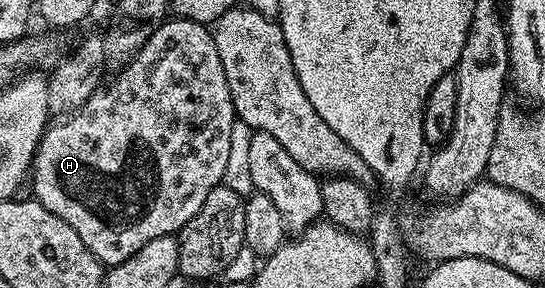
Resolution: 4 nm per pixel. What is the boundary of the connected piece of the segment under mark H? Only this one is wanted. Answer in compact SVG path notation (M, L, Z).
M186 17L166 19L162 22L143 47L131 59L129 65L116 74L117 77L109 86L97 88L83 107L75 113L70 113L64 119L57 119L46 128L37 144L37 153L33 156L31 166L31 182L33 196L51 215L59 215L79 239L101 261L102 266L108 267L123 263L123 259L131 259L131 255L138 253L151 239L159 239L176 234L203 207L203 199L211 195L216 185L222 184L227 167L227 154L231 151L231 127L235 120L231 91L227 87L227 75L223 75L223 63L219 63L219 51L215 51L215 39L209 25L200 25L198 21L189 21Z

